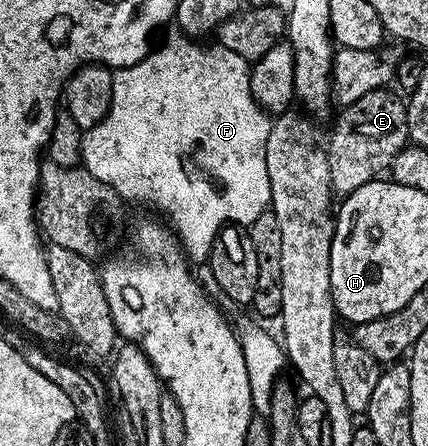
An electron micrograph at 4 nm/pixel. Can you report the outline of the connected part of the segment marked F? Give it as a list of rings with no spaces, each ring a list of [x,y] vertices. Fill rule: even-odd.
[[[172,30],[163,45],[148,52],[147,57],[128,68],[116,68],[113,72],[113,102],[109,106],[109,114],[97,126],[86,129],[83,133],[82,167],[87,169],[93,178],[101,178],[118,194],[120,201],[136,200],[139,204],[148,204],[159,212],[168,216],[170,227],[179,238],[183,251],[189,257],[190,263],[206,265],[211,258],[211,247],[215,235],[225,224],[250,226],[254,220],[261,218],[261,214],[271,206],[271,191],[269,190],[269,170],[265,166],[265,142],[269,138],[272,117],[259,107],[253,98],[251,89],[251,64],[241,54],[233,54],[233,50],[212,46],[202,48],[202,43],[192,37],[184,36],[178,30]]]

